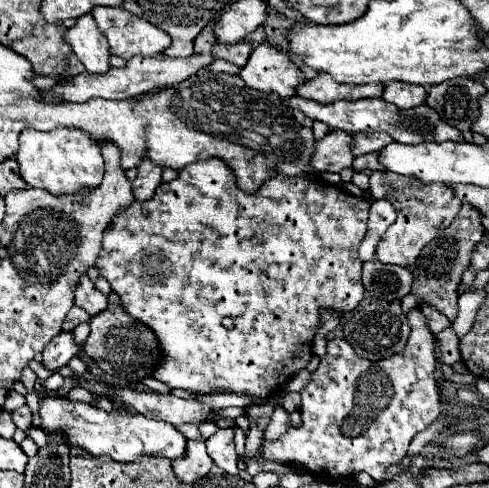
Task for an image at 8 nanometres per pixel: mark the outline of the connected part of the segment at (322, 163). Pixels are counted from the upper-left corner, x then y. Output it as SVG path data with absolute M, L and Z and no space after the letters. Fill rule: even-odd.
M329 131L321 141L315 143L315 155L311 157L311 165L315 171L339 173L353 165L355 155L351 155L351 133L345 131Z

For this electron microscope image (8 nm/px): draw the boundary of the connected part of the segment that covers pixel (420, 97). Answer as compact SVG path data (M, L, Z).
M387 83L383 91L383 99L397 105L399 109L411 109L417 105L423 105L427 97L427 91L419 85L409 85L409 83Z

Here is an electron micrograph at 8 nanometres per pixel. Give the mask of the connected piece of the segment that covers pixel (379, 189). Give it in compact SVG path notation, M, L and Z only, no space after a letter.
M375 171L371 175L371 195L375 199L387 199L397 209L397 221L385 231L383 239L377 245L377 259L381 263L393 263L399 267L411 267L421 249L433 241L459 213L459 199L449 185L433 185L433 183L419 183L419 179L411 179L405 175L395 175L389 171Z

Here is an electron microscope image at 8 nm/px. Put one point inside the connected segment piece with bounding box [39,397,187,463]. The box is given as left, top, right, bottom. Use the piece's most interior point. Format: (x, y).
(125, 436)

